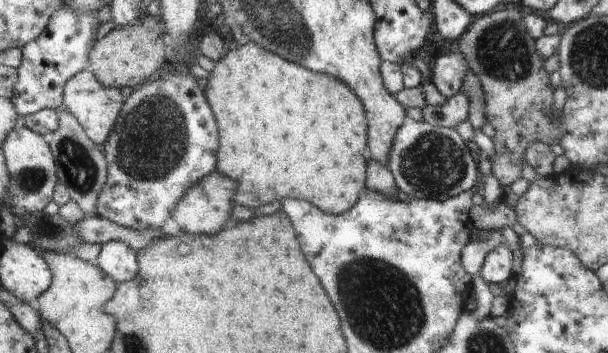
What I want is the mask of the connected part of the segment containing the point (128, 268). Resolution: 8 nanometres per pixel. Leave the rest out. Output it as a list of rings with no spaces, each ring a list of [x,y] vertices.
[[[108,241],[101,246],[98,266],[116,283],[131,281],[139,274],[139,260],[124,241]]]

